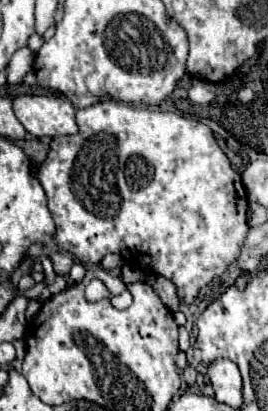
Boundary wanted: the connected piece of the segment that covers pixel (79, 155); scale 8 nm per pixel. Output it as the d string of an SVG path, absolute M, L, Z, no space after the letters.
M106 99L99 101L89 108L77 110L77 126L79 132L73 136L57 136L51 142L51 150L47 154L47 160L41 164L37 178L47 194L47 206L49 212L57 224L57 232L55 232L55 242L61 250L77 256L77 260L81 264L99 264L101 258L109 252L123 256L129 264L135 262L139 266L149 266L153 268L159 276L169 278L175 288L177 288L177 296L181 302L185 302L187 306L191 306L199 294L199 288L203 288L205 284L209 284L213 278L221 276L227 272L227 268L231 264L235 264L235 260L239 258L239 252L243 248L243 240L247 238L249 232L249 224L247 224L247 208L243 202L243 184L241 184L241 176L231 168L231 162L227 158L227 154L223 152L223 148L219 146L219 142L215 140L213 132L209 126L205 126L199 120L193 118L185 118L178 112L165 112L152 106L129 106L115 99Z

